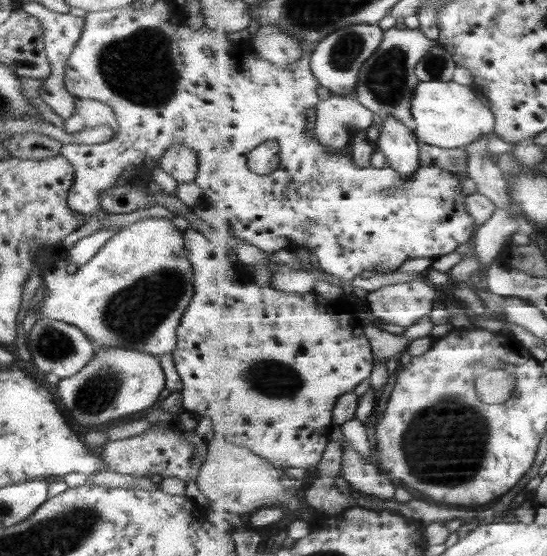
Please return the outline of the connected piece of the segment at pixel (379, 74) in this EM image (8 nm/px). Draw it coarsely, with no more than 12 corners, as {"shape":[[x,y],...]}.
{"shape":[[386,31],[361,68],[358,101],[414,127],[417,66],[440,40]]}

